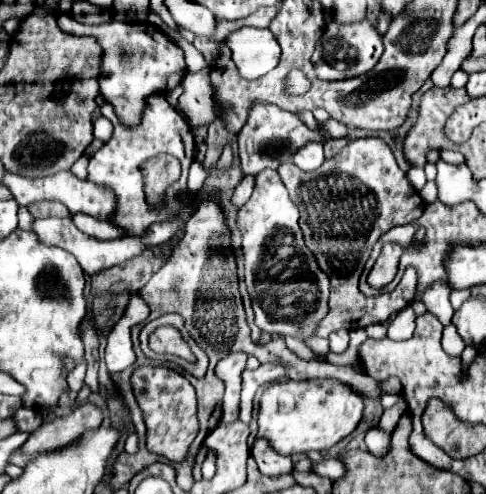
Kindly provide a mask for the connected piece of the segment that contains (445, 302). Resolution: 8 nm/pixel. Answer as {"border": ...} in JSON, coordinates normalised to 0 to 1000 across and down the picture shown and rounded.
{"border":[[[891,569],[866,597],[866,613],[879,617],[879,630],[891,634],[907,650],[907,658],[924,658],[932,642],[924,597],[928,597],[928,581],[916,569]]]}

